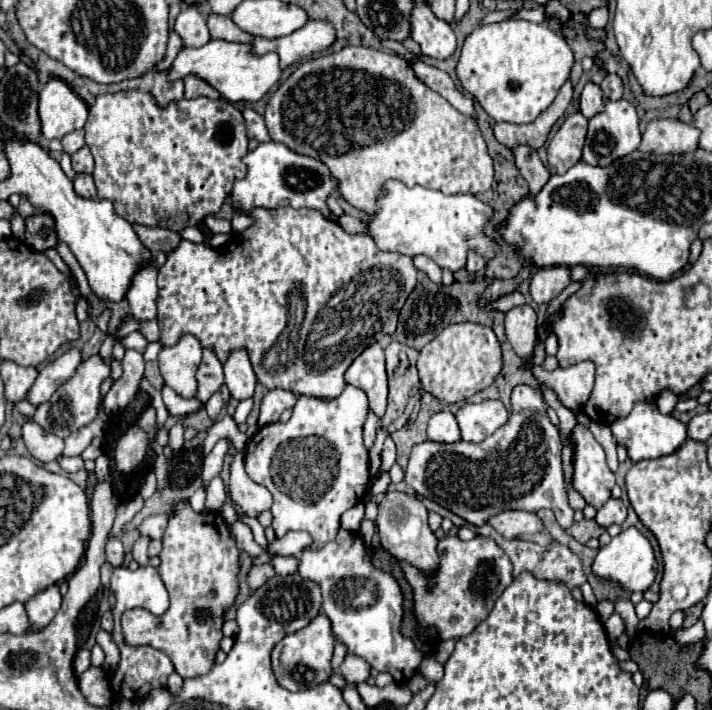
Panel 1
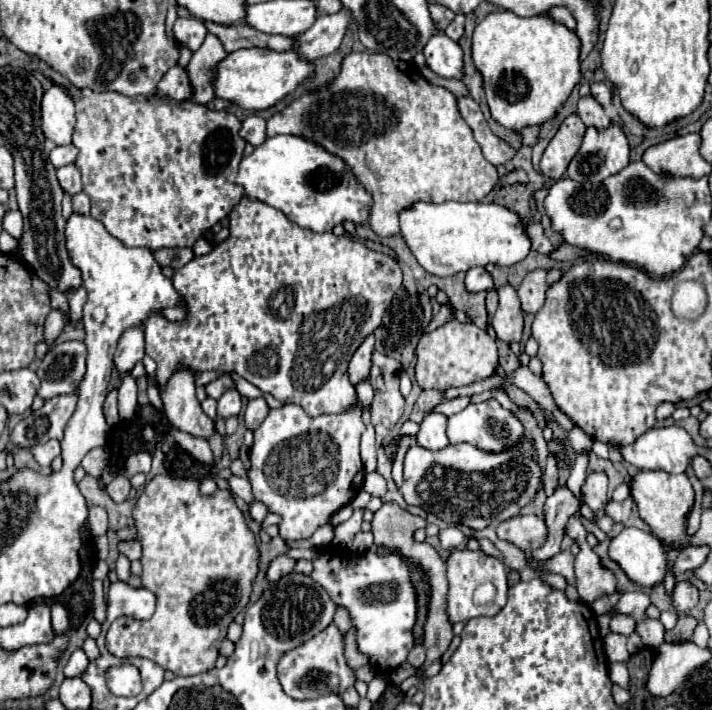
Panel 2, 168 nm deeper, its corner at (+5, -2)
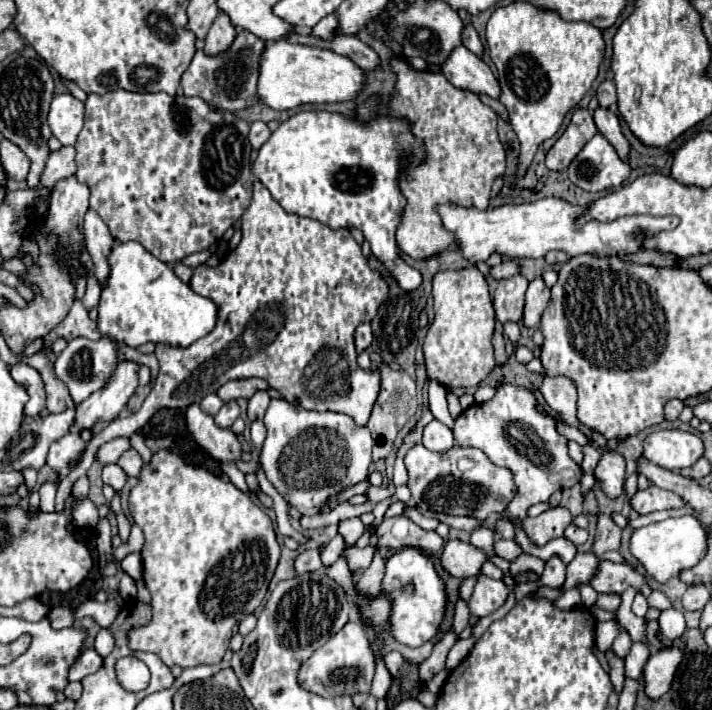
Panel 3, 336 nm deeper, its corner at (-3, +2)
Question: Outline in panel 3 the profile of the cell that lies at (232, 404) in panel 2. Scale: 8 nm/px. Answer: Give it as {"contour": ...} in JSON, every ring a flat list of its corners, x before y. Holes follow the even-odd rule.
{"contour":[[229,401,229,403,225,403,225,405,219,409,219,413,215,415,215,423,217,423,219,427,231,427,237,417,239,417,239,405,237,405,237,401]]}

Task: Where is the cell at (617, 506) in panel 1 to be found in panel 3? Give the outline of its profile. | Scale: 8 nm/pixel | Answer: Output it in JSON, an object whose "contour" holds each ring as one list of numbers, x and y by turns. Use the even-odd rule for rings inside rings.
{"contour":[[651,485,643,491,637,491,631,499,631,509,639,515,647,515,651,511,669,509,669,507,681,507,683,499,677,493,671,493,667,489,659,489,657,485]]}

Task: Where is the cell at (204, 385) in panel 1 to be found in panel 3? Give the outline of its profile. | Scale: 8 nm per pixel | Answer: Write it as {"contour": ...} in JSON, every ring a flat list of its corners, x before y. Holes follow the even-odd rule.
{"contour":[[237,379,237,381,227,381,227,385,221,385,217,389,217,395,223,401,231,401,231,399,239,399,239,397,251,397,255,391,267,389,267,381,263,379]]}

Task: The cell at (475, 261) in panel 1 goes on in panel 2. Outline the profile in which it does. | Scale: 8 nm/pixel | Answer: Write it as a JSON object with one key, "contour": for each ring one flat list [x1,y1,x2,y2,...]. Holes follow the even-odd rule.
{"contour":[[469,269,465,285,469,291,489,291,493,289,493,277,485,269]]}

